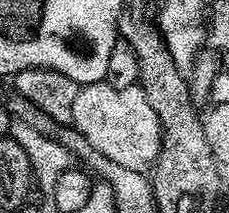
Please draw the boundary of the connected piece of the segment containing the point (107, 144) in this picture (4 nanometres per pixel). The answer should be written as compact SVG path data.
M104 81L82 85L79 95L75 95L71 125L99 155L107 155L107 159L122 167L148 170L161 150L161 124L155 111L151 111L151 103L147 103L147 95L137 85L126 89L116 89Z

